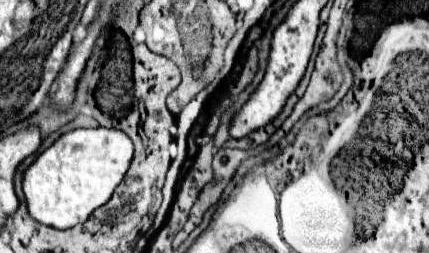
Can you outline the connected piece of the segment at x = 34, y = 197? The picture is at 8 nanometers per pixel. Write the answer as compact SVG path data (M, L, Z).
M75 129L63 133L51 147L37 155L37 159L23 171L23 195L27 203L27 211L31 219L37 223L57 227L57 229L71 229L83 221L101 205L105 205L119 181L123 179L129 163L133 159L133 143L117 129Z

